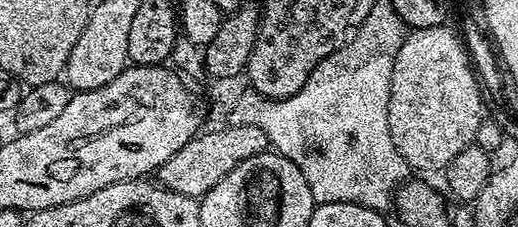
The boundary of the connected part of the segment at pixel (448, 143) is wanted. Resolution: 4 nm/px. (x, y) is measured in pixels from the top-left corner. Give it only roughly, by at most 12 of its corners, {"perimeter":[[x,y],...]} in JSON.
{"perimeter":[[443,23],[410,29],[388,127],[411,170],[474,144],[482,89]]}

